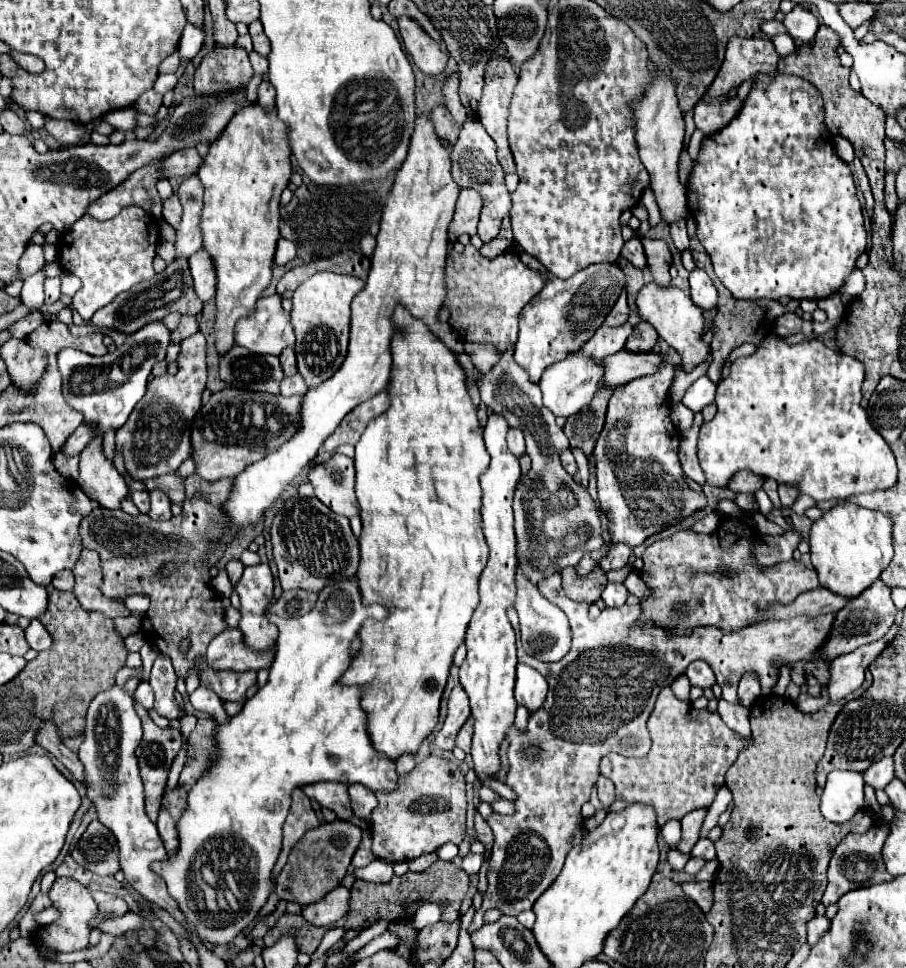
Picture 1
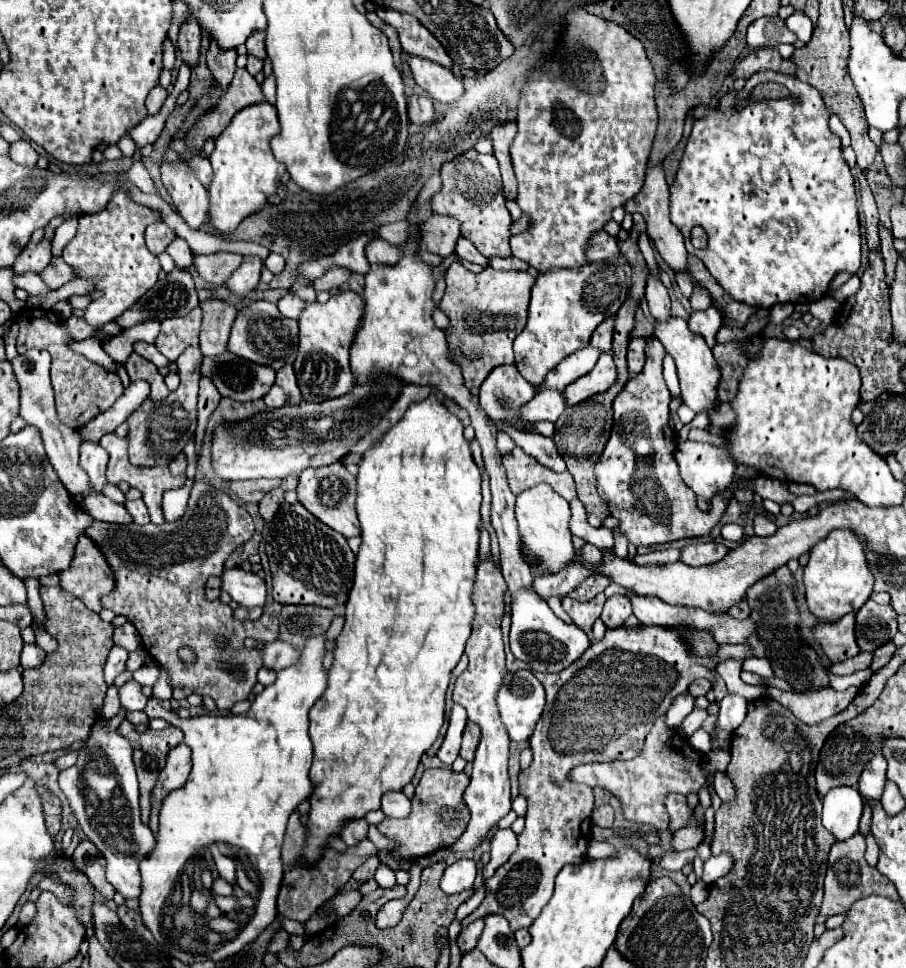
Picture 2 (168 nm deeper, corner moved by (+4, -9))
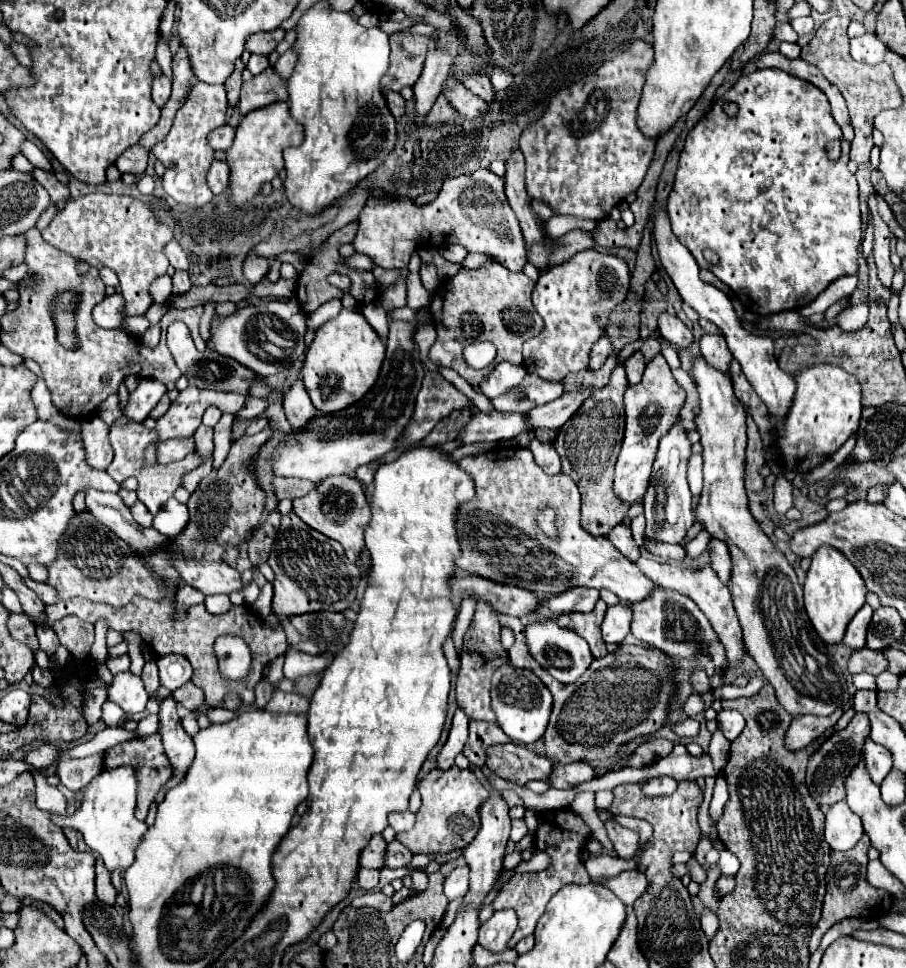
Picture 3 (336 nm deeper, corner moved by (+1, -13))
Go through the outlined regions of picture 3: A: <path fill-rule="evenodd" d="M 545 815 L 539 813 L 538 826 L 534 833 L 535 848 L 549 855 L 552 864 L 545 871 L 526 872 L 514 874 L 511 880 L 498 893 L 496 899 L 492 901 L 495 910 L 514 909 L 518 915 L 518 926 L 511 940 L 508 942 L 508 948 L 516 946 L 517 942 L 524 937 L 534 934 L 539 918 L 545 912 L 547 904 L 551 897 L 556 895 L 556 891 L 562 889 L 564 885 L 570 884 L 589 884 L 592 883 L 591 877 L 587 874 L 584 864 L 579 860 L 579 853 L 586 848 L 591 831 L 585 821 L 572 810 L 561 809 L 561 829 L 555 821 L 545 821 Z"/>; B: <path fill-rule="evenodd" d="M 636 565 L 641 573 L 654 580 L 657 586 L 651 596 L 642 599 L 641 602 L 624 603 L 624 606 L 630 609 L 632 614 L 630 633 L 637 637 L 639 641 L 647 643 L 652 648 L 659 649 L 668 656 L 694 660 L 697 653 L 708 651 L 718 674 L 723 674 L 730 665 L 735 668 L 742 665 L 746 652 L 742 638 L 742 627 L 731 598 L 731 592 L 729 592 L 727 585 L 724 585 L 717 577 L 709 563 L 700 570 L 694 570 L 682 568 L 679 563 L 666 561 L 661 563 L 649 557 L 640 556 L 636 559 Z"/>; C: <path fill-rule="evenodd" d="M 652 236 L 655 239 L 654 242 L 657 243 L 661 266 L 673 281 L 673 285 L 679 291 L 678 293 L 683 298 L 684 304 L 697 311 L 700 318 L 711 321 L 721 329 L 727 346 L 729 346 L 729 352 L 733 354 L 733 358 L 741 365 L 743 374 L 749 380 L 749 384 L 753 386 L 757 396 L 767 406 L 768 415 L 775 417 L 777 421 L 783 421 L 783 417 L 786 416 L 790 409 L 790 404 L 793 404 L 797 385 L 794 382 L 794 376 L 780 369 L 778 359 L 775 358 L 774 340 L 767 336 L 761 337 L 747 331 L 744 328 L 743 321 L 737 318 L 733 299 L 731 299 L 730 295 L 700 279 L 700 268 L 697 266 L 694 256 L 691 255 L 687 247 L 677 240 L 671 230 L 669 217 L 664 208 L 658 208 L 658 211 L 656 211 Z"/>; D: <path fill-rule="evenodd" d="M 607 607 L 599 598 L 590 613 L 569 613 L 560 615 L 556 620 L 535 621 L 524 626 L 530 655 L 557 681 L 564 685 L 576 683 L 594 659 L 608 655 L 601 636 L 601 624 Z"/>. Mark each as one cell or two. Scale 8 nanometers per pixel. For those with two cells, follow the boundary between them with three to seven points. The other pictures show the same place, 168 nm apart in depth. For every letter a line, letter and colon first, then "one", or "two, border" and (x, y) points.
A: one
B: two, border (657, 585), (677, 590), (682, 594), (686, 594), (693, 601), (711, 624), (729, 665)
C: one
D: two, border (555, 621), (562, 627), (574, 630), (587, 643), (590, 653), (594, 658)

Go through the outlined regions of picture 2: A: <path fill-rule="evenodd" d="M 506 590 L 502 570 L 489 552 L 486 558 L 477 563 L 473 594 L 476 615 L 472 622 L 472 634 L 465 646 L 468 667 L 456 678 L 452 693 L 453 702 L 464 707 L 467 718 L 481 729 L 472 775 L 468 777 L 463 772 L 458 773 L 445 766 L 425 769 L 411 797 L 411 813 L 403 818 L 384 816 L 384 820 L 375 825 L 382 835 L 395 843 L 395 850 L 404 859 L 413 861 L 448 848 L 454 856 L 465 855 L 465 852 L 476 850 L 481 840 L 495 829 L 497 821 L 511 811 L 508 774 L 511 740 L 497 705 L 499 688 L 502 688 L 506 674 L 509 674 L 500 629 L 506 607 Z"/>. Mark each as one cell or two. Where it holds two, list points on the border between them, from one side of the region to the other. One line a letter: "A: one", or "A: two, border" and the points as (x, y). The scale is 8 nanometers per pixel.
A: two, border (469, 777), (462, 797), (470, 815), (467, 825), (457, 838), (457, 841), (448, 847)

